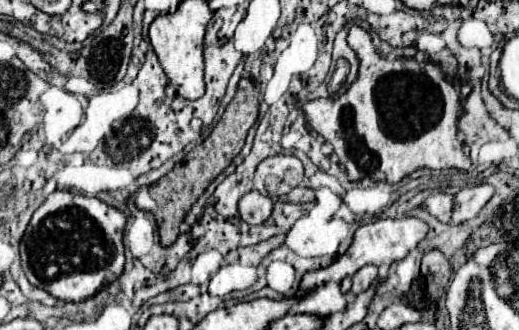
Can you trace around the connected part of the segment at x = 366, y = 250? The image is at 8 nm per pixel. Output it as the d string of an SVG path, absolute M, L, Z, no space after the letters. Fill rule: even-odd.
M405 217L405 219L377 219L373 223L367 223L363 227L359 227L355 231L355 239L351 243L351 247L347 249L345 255L341 255L335 263L331 263L329 267L325 269L319 269L319 271L311 271L303 277L301 281L301 289L297 293L297 297L309 289L315 289L317 285L323 285L323 283L329 283L329 281L337 281L341 283L343 277L347 275L355 275L361 267L373 263L377 267L381 265L391 265L399 259L403 259L409 251L413 251L417 247L419 241L423 241L429 233L429 225L417 217Z

